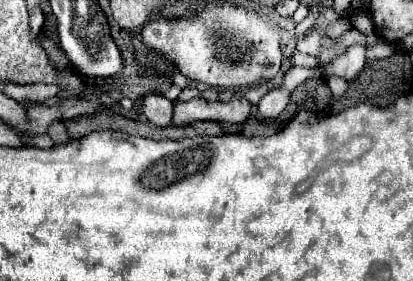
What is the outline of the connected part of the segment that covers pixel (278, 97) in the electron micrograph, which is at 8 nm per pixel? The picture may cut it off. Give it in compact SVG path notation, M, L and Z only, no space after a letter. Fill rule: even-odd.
M272 88L260 102L258 102L258 114L262 118L278 118L280 112L286 108L290 94L282 88Z

